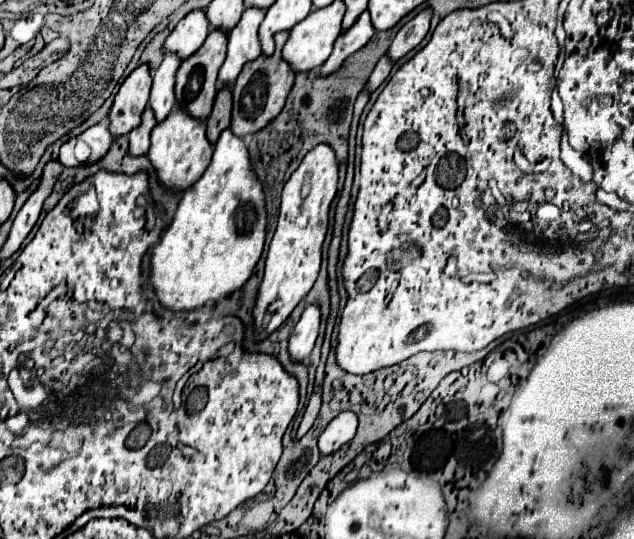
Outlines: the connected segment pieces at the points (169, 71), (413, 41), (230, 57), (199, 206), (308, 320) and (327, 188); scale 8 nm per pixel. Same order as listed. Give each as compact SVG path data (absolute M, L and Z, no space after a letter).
M169 52L163 58L161 66L155 70L149 106L153 108L157 122L163 120L163 116L167 116L167 112L171 112L171 108L175 104L175 74L177 74L181 62L183 60L179 58L179 54Z
M425 8L421 10L415 18L411 18L395 36L395 40L391 42L387 54L389 58L395 62L399 60L401 56L405 56L409 50L413 50L423 38L425 34L429 32L429 22L431 22L431 16L433 16L433 8Z
M251 6L243 12L239 24L229 32L229 50L219 70L219 86L233 84L243 64L255 60L261 54L259 24L263 22L263 18L265 18L265 10Z
M225 128L215 144L209 168L191 188L185 190L173 222L163 232L161 242L153 248L151 284L161 304L175 312L195 310L197 306L203 306L207 300L219 300L239 290L249 280L257 260L261 258L265 244L265 226L267 226L265 196L257 176L251 170L247 146L239 136L231 132L231 128Z
M309 304L297 322L291 338L289 338L289 352L295 360L307 362L305 358L311 354L315 340L319 336L319 324L321 324L321 308L319 304Z
M325 142L317 144L311 152L307 152L299 168L287 180L281 194L277 230L265 260L265 276L259 286L257 304L253 310L259 340L263 340L281 326L281 322L293 312L293 308L317 280L321 268L321 250L329 226L329 208L333 198L337 196L337 184L339 184L337 156L335 150Z

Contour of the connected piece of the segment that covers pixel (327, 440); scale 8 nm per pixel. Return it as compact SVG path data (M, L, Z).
M351 410L341 412L327 424L325 432L319 436L321 454L331 454L339 450L355 436L355 432L357 432L357 416Z

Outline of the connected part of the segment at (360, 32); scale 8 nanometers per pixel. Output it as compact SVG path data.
M365 10L365 12L355 20L355 24L353 24L351 28L347 28L345 32L341 32L341 36L335 40L335 48L333 48L331 56L329 56L327 62L321 66L321 74L331 74L331 72L335 72L335 70L343 64L343 60L345 60L347 56L351 56L353 52L357 52L359 48L363 48L373 34L375 34L375 28L373 28L373 24L371 24L371 16L369 16L369 12Z

